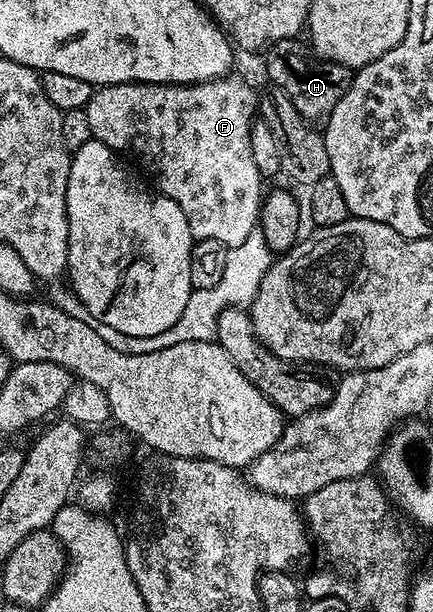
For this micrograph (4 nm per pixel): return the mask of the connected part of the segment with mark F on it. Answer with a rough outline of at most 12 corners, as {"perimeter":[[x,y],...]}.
{"perimeter":[[246,80],[96,87],[129,155],[193,240],[242,245],[262,177]]}

